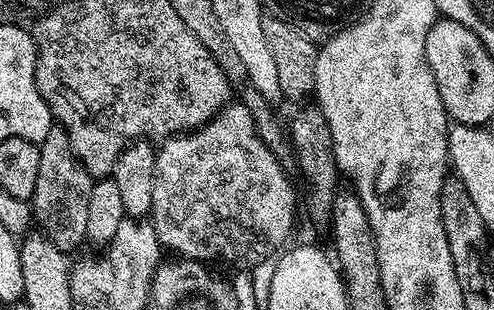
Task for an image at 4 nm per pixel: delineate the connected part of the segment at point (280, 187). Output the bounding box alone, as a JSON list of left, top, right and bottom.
[149,104,299,268]

